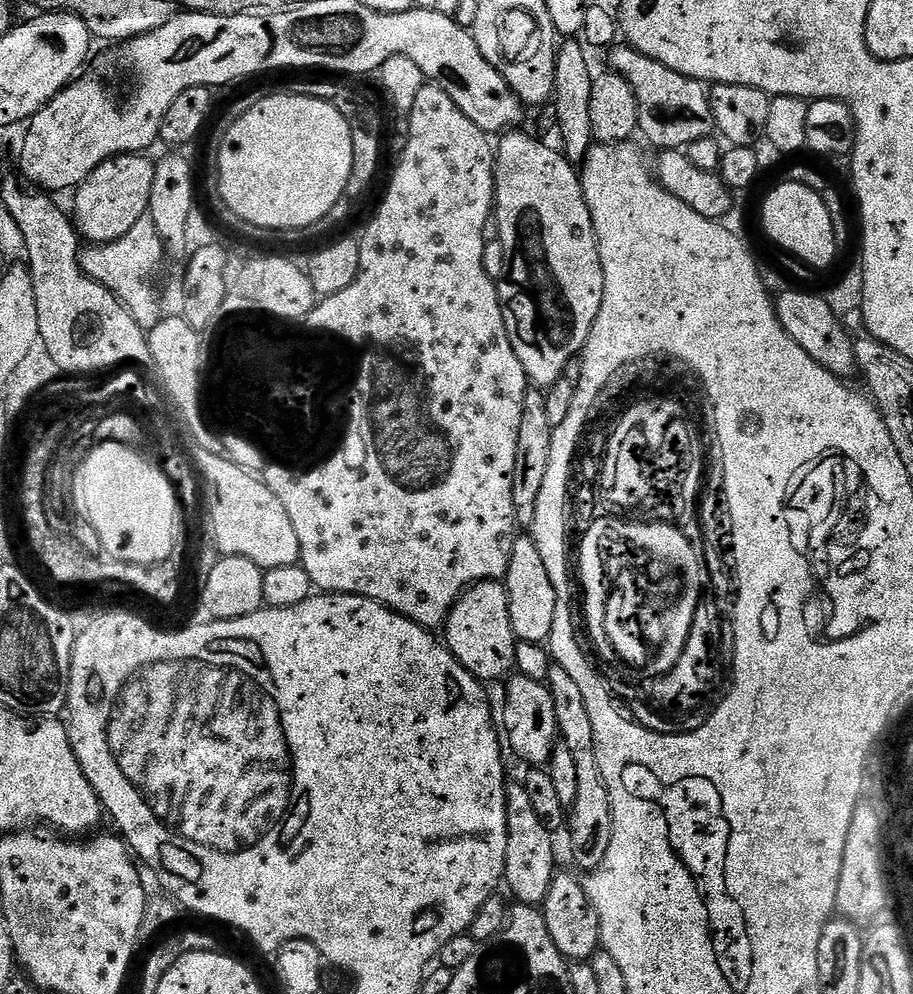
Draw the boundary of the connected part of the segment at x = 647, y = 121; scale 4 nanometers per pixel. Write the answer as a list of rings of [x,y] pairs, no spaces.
[[[627,42],[617,43],[607,56],[612,63],[609,64],[611,71],[626,78],[626,82],[630,82],[640,111],[639,131],[642,136],[644,132],[645,138],[656,147],[656,150],[687,150],[690,142],[698,142],[700,138],[712,136],[716,132],[716,123],[708,101],[709,89],[701,81],[678,74],[678,70],[670,70],[670,66],[662,66],[662,62],[654,62],[654,58],[642,54],[636,48],[631,48]]]

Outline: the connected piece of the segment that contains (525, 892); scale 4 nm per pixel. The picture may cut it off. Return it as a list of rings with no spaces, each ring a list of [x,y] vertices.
[[[523,782],[509,783],[506,787],[506,798],[508,799],[508,849],[503,883],[506,888],[508,884],[509,890],[517,896],[515,899],[519,903],[540,906],[550,894],[552,880],[558,871],[556,848],[552,845],[554,833],[542,822],[542,818],[538,818]]]

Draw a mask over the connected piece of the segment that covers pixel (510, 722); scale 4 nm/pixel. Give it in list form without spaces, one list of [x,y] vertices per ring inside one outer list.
[[[516,674],[504,686],[504,724],[502,720],[502,732],[506,737],[507,747],[510,752],[510,747],[512,747],[513,754],[518,759],[525,760],[525,765],[547,765],[552,756],[552,751],[555,750],[558,743],[554,698],[550,694],[547,683],[543,680],[526,678]]]

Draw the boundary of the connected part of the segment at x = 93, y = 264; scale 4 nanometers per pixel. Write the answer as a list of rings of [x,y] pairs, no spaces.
[[[146,215],[130,226],[130,234],[109,244],[85,247],[80,254],[80,269],[94,278],[94,282],[106,286],[106,290],[110,290],[110,294],[114,294],[114,298],[118,298],[120,305],[132,315],[134,322],[138,322],[140,329],[148,333],[162,319],[160,296],[156,293],[156,284],[152,279],[163,260],[166,260],[164,242],[154,219]]]

